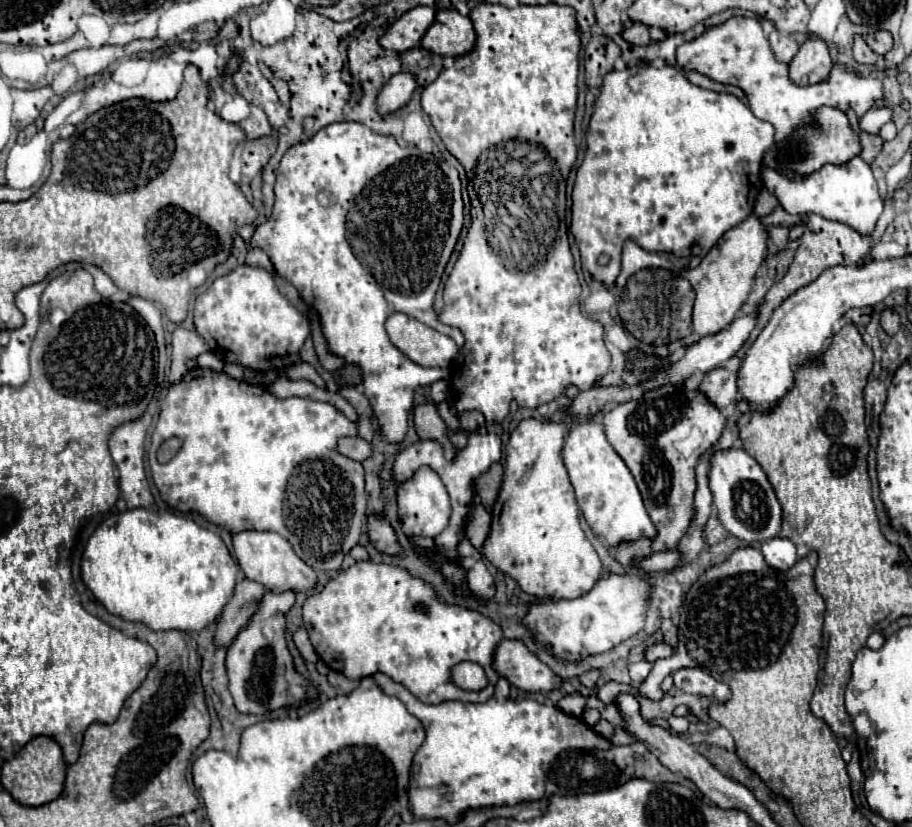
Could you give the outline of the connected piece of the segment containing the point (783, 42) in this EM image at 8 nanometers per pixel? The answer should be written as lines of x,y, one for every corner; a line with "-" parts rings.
774,29
770,35
768,35
768,41
772,45
772,51
776,55
778,61
784,61
784,63
790,63
794,59
794,55
798,53
798,43
790,37
790,35
784,35
780,33
778,29

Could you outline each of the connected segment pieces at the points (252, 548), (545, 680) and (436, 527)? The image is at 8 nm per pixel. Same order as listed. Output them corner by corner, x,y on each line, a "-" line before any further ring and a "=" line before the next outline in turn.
240,531
232,535
234,557
244,571
244,575
252,581
262,583
266,589
280,593
286,589
292,591
306,591
316,585
316,573
308,567
292,549
290,541
272,531
=
502,639
494,651
494,669
500,677
508,679
510,685
514,685
522,691
553,691
558,689
566,694
577,692
570,683
554,677
554,673
534,653
530,653
522,641
=
418,469
412,481
406,481
398,487
398,519
408,537
436,537
446,529
450,521
450,501
446,487
432,469

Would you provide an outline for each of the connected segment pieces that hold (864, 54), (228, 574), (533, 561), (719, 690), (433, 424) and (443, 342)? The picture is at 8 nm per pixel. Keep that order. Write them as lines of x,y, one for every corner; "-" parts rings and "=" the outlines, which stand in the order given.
854,35
852,55
858,63
876,63
876,53
866,45
866,41
860,35
=
126,509
106,517
88,539
82,555
82,579
94,597
110,613
126,621
144,623
154,631
202,631
208,627
232,597
236,573
238,567
216,533
196,525
192,519
168,511
158,513
150,509
=
536,419
522,421
510,435
506,447
506,469
500,495
492,509
492,529
482,547
482,555
500,571
508,573
518,585
536,597
550,599
576,599
588,593
602,575
602,563
598,553
586,539
578,523
578,505
574,499
574,489
568,481
560,449
562,437
568,427
560,423
542,423
=
680,669
674,673
674,687
686,691
686,693
698,693
706,695
708,699
726,701
730,697
728,685
716,681
712,675
708,675
702,669
=
424,403
414,407
414,427
420,439
434,439
444,445
448,455
454,455
454,447
446,437
446,425
440,419
436,407
432,403
=
392,313
386,319
386,331
388,331
392,345
396,345
412,363
418,363
422,367
442,367
442,369
446,369
452,363
452,357
458,355
458,347
456,347
454,339
450,339
450,337
438,333
436,329
416,321
414,317
408,317
406,313

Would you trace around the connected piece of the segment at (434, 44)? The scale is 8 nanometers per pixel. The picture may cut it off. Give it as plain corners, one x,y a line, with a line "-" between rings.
440,9
436,11
434,23
420,39
420,45
436,55
458,57
468,53
474,41
476,33
468,17
460,15
456,9

